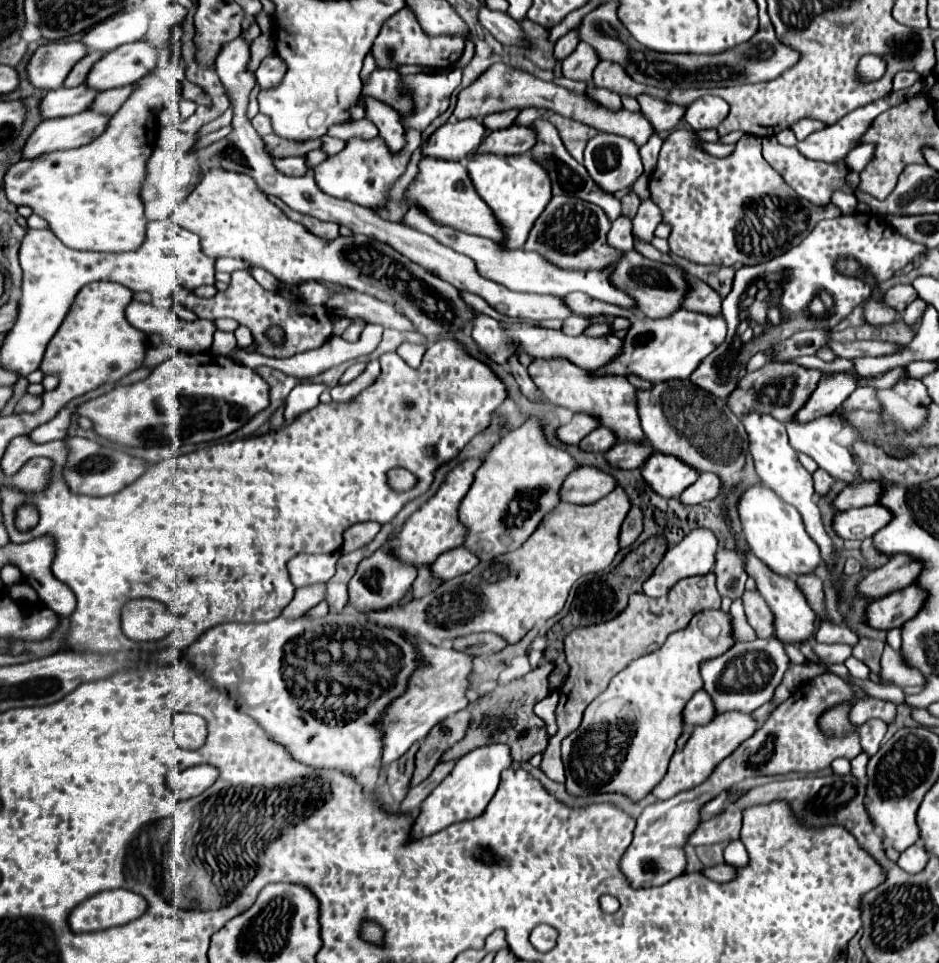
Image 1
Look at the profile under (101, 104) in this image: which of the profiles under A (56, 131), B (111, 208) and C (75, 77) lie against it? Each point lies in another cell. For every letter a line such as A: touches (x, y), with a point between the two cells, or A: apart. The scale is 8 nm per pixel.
A: touches (101, 111)
B: touches (126, 99)
C: apart

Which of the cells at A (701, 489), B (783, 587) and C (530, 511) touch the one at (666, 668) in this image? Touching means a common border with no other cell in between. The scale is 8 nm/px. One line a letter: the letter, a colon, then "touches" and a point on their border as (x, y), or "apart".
A: apart
B: apart
C: apart

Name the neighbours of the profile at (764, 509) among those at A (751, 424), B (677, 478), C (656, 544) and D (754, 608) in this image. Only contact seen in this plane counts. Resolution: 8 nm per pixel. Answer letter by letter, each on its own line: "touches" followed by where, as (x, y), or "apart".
A: touches (801, 517)
B: apart
C: apart
D: apart

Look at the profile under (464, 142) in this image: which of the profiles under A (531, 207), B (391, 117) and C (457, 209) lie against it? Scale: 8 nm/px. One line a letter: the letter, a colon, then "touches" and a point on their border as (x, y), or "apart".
A: touches (470, 152)
B: apart
C: touches (444, 158)

